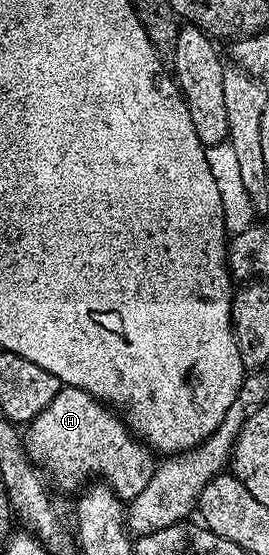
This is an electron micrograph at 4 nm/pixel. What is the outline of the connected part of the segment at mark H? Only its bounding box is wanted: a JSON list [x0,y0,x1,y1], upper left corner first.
[25,385,157,503]

